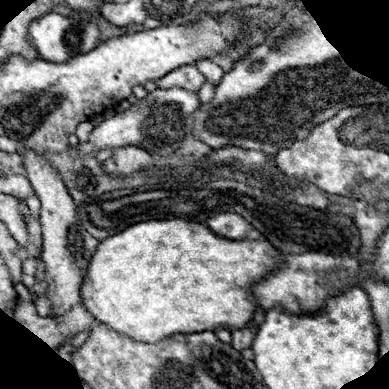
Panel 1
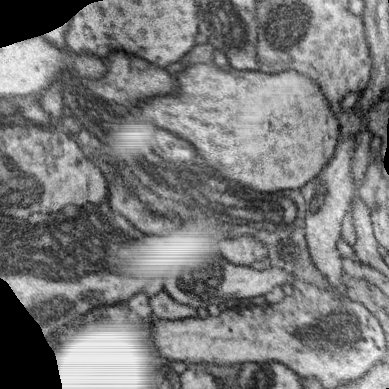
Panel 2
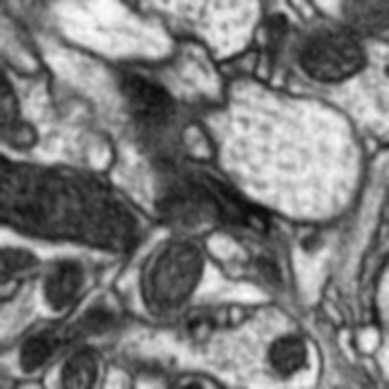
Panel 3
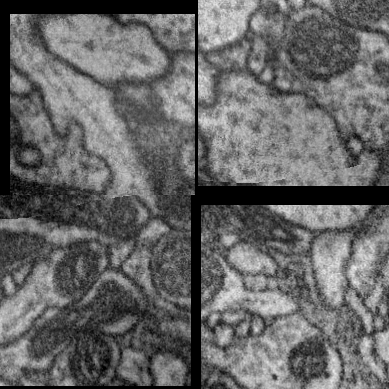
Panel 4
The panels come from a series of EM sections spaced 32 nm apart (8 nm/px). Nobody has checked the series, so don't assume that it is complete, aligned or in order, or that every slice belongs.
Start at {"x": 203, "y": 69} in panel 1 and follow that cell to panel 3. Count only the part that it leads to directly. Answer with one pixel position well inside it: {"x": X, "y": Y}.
{"x": 108, "y": 273}

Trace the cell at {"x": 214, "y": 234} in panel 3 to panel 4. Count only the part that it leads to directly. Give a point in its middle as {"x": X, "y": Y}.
{"x": 245, "y": 258}

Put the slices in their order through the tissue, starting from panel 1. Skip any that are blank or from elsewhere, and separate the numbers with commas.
1, 2, 3, 4

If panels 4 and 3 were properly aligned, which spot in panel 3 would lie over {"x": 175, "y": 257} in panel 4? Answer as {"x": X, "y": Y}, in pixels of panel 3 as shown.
{"x": 169, "y": 265}

